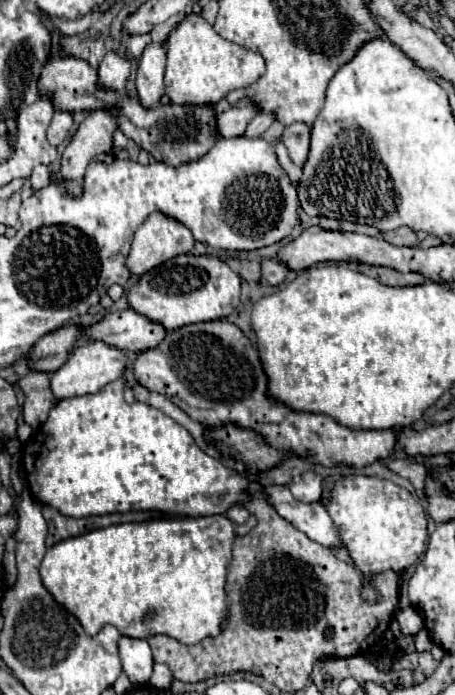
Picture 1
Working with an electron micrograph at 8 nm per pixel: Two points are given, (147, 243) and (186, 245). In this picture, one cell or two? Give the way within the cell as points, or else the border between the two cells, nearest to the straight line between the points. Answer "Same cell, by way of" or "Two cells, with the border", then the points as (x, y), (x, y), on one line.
Same cell, by way of (166, 245)

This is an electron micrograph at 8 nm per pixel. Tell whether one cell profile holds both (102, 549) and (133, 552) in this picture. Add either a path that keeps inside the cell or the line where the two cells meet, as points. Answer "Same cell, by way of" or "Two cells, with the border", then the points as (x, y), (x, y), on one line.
Same cell, by way of (109, 544)

